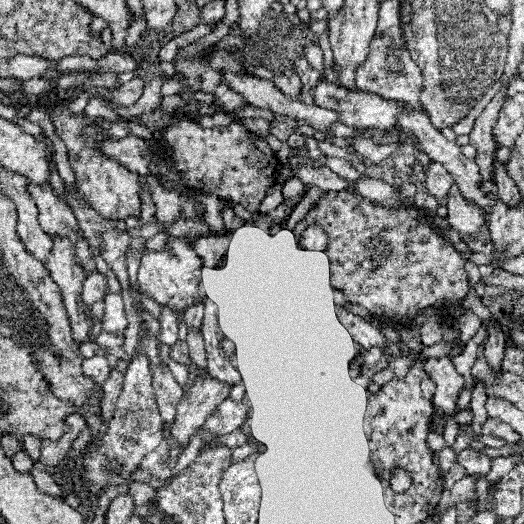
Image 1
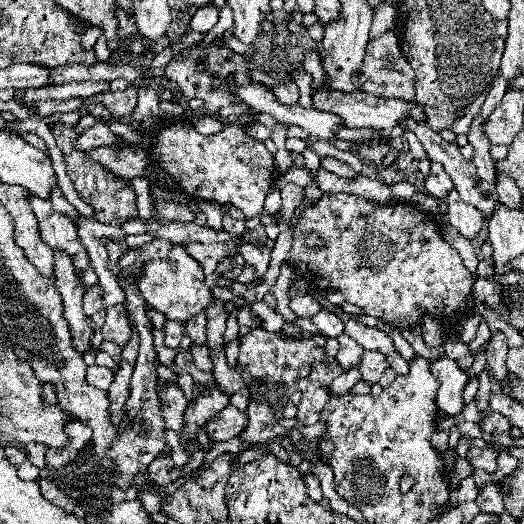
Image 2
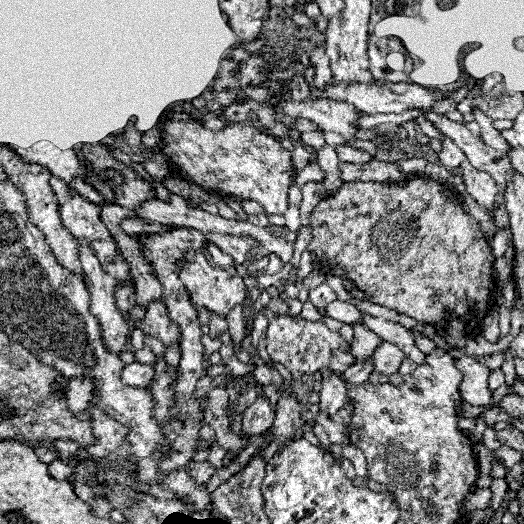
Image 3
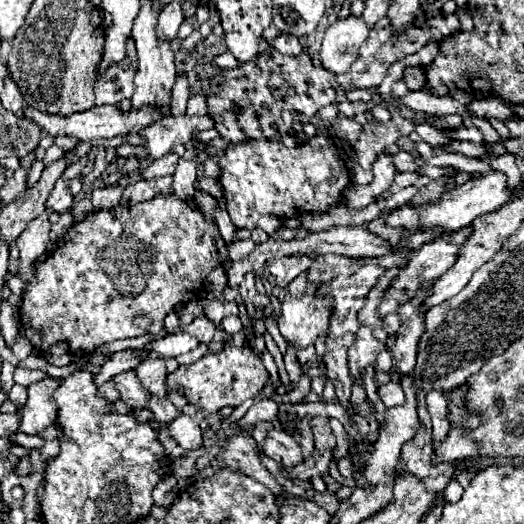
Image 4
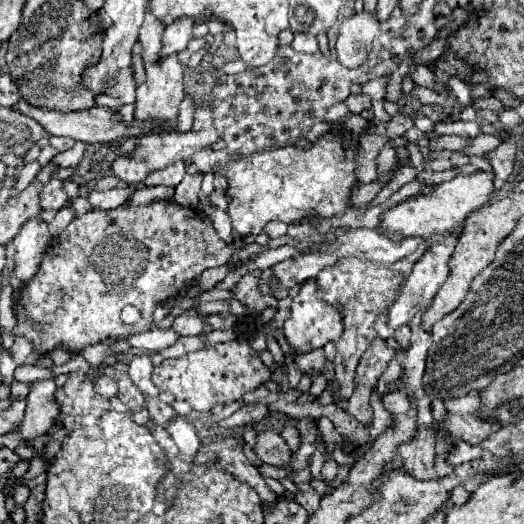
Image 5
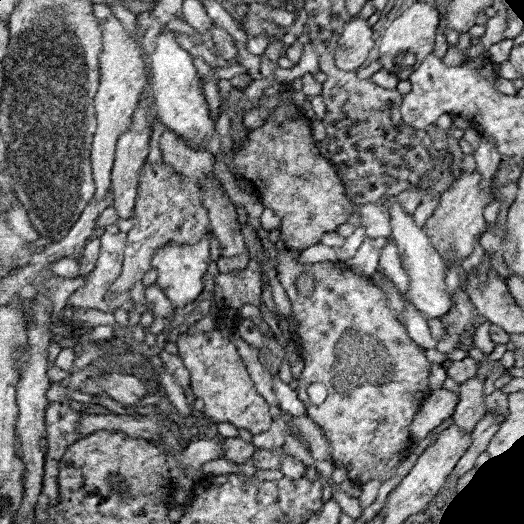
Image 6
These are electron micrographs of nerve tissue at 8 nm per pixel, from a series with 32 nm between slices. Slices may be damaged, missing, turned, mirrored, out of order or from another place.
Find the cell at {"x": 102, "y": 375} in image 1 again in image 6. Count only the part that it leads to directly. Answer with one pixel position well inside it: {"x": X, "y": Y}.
{"x": 67, "y": 268}

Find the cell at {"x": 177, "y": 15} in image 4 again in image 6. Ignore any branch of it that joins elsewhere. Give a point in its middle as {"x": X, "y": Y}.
{"x": 488, "y": 160}

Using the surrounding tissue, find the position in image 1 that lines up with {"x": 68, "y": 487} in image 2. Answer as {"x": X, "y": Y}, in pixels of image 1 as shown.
{"x": 62, "y": 478}

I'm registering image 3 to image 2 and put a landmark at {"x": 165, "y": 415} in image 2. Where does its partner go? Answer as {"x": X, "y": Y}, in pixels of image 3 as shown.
{"x": 206, "y": 413}

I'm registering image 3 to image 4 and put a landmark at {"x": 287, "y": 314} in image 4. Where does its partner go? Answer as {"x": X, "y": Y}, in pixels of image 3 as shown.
{"x": 234, "y": 285}

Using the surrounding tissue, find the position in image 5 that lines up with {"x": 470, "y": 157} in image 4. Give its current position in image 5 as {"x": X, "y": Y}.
{"x": 463, "y": 151}

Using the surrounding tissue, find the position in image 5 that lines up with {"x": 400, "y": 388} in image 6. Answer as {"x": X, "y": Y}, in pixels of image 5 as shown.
{"x": 74, "y": 254}

